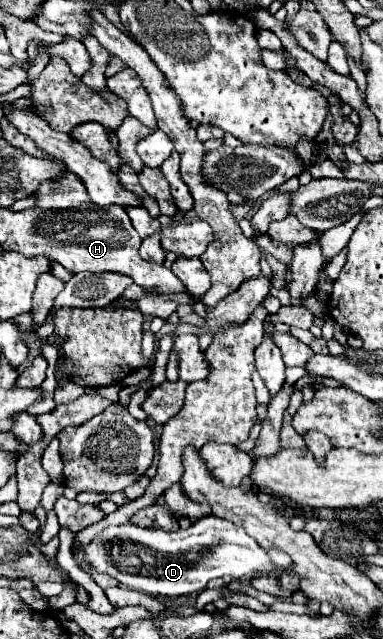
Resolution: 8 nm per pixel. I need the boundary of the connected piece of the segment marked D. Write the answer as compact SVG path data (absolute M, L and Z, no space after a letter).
M206 515L192 523L188 529L162 531L144 529L132 523L102 529L88 545L80 545L78 537L72 539L72 555L80 569L86 565L94 573L106 573L134 591L142 591L150 597L180 597L206 589L206 583L216 577L230 575L232 579L246 577L250 573L282 573L290 569L290 557L276 549L262 549L240 525Z

